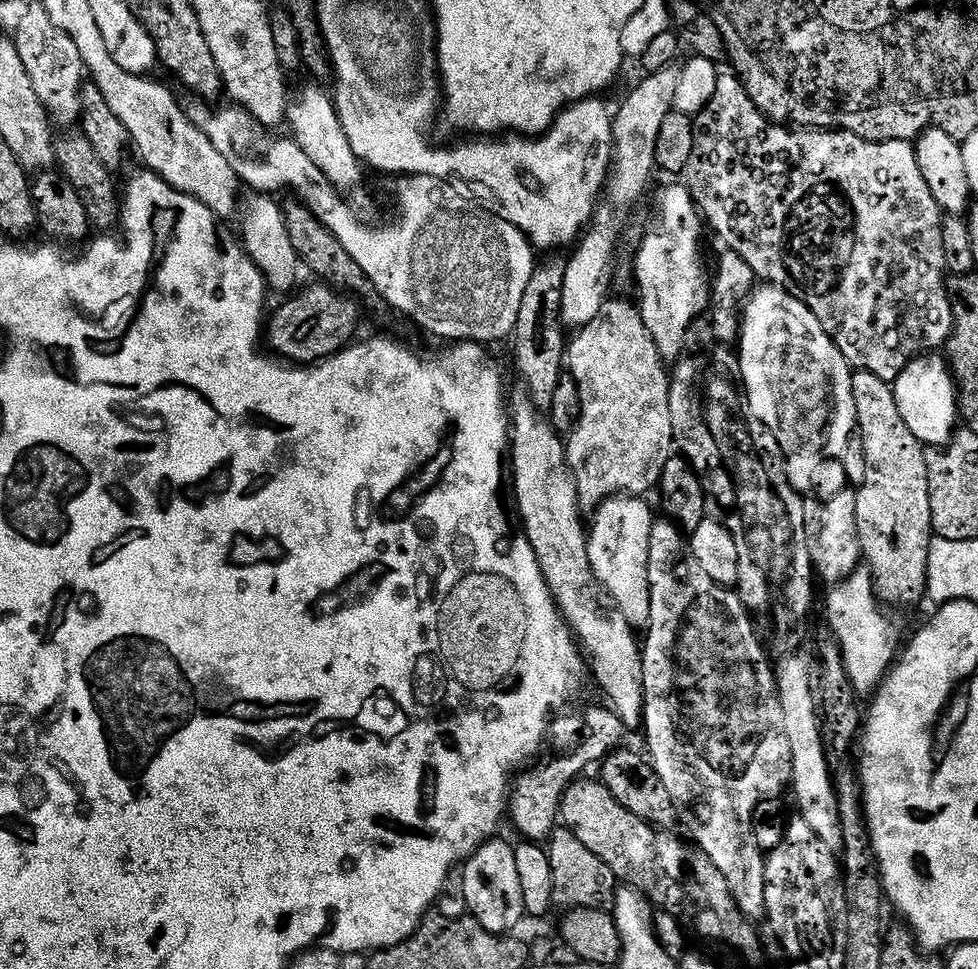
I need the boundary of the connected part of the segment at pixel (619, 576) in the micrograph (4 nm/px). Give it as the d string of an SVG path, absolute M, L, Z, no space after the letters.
M616 493L598 504L592 515L594 518L586 534L590 570L594 570L594 578L610 593L628 624L647 625L650 614L648 542L654 513L643 497L633 493Z

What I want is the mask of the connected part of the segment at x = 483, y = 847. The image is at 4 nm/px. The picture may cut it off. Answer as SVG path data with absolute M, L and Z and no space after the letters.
M497 838L485 839L476 851L463 861L463 893L467 911L486 930L507 933L520 919L525 919L522 886L518 886L518 866L514 863L514 847Z

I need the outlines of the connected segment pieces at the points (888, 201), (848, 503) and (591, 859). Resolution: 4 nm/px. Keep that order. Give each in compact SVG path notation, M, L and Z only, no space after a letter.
M720 70L716 74L714 94L708 106L695 113L694 147L690 150L690 158L686 158L682 180L692 193L692 200L707 227L709 224L716 231L720 244L737 251L757 277L797 296L812 311L814 318L818 318L822 330L826 330L834 346L838 346L853 369L878 374L878 378L891 382L913 356L925 350L939 349L936 347L939 344L941 347L952 333L952 303L948 297L942 254L942 213L938 202L934 202L934 194L930 194L930 186L926 186L926 178L922 178L922 170L918 170L916 149L909 141L867 140L853 132L841 132L835 128L805 128L773 122L758 111L735 72Z
M850 487L840 488L833 496L825 500L809 495L804 500L802 522L806 530L806 550L812 571L828 582L845 580L861 563L860 543L858 542L858 526L854 522L854 502L856 493Z
M565 826L553 828L546 841L546 851L550 862L550 882L552 898L557 905L573 908L611 909L612 900L616 896L618 879L610 867L598 858L597 854L576 838L574 833Z

